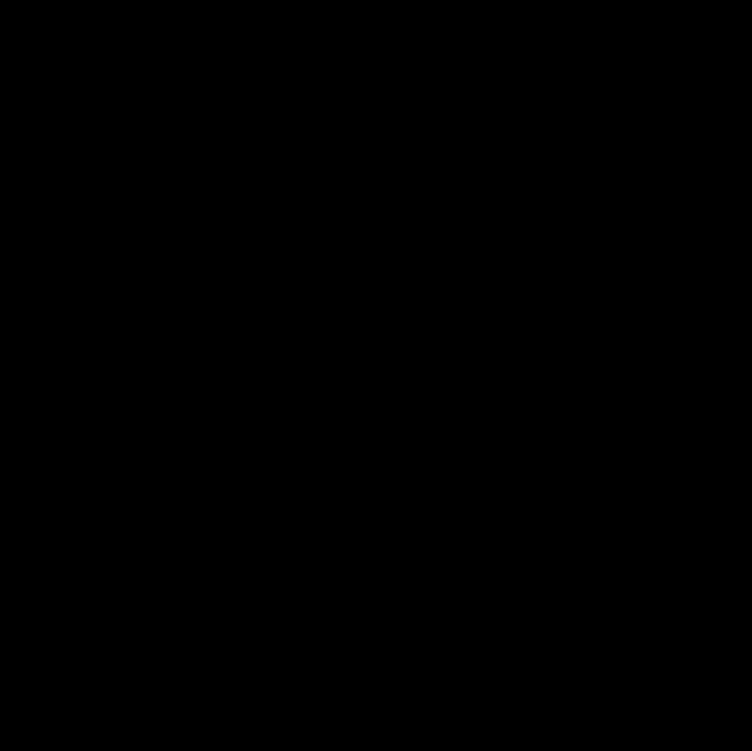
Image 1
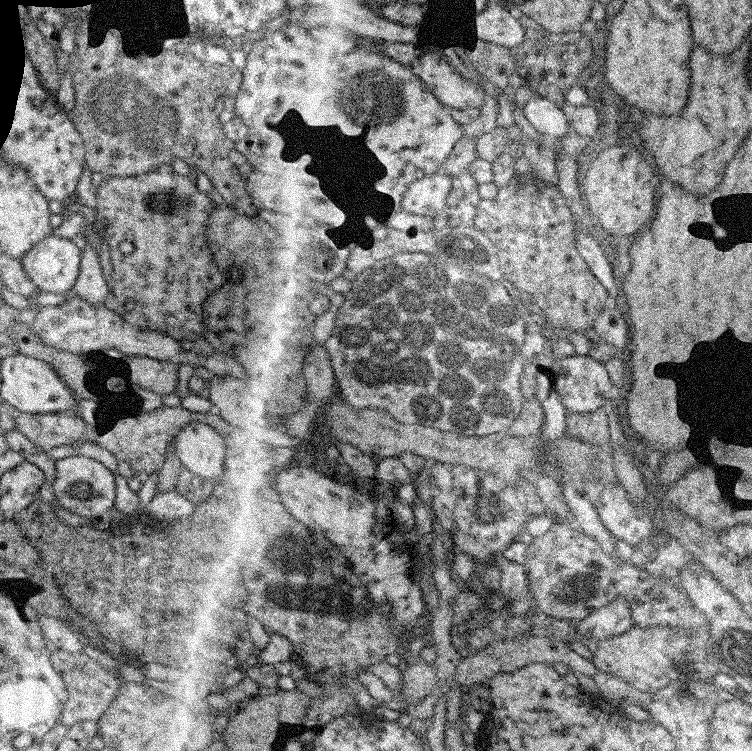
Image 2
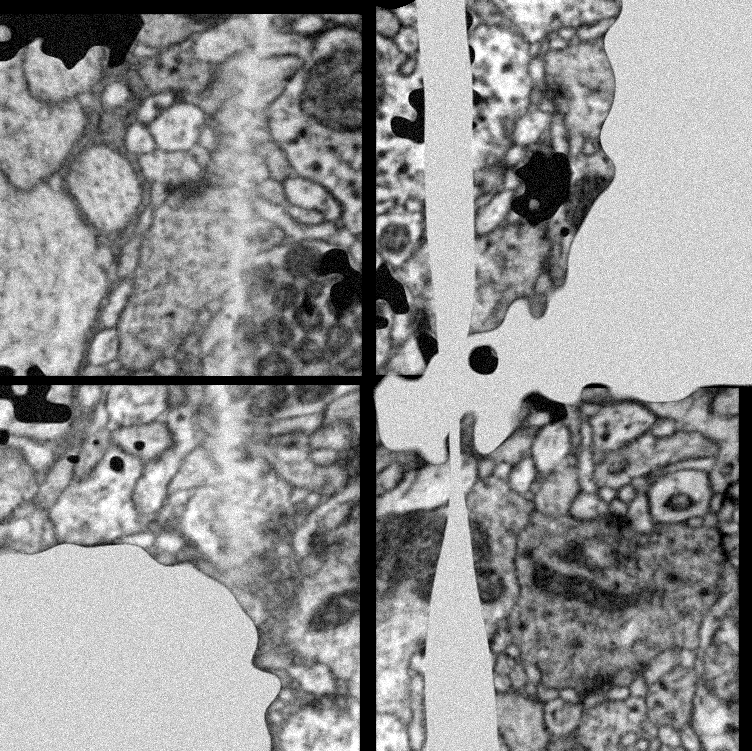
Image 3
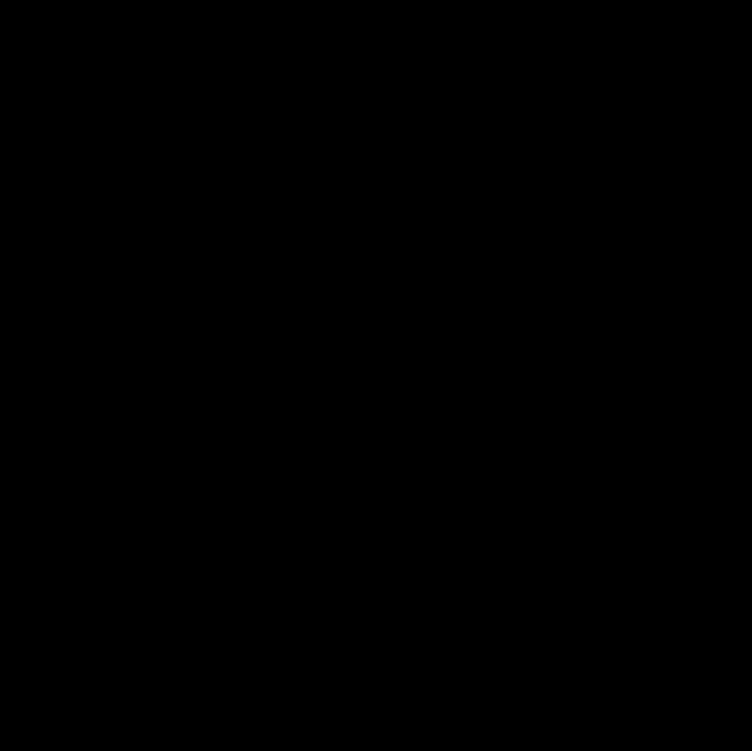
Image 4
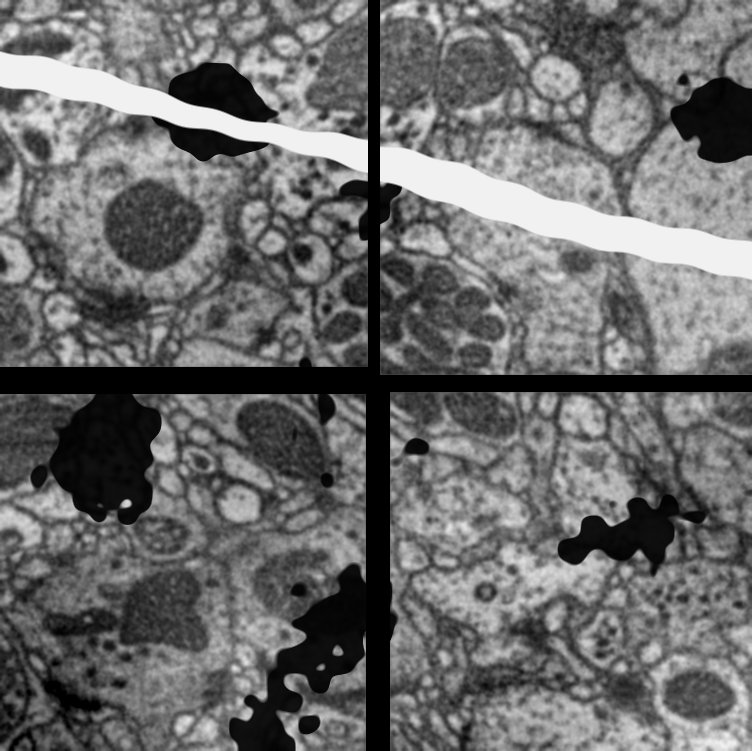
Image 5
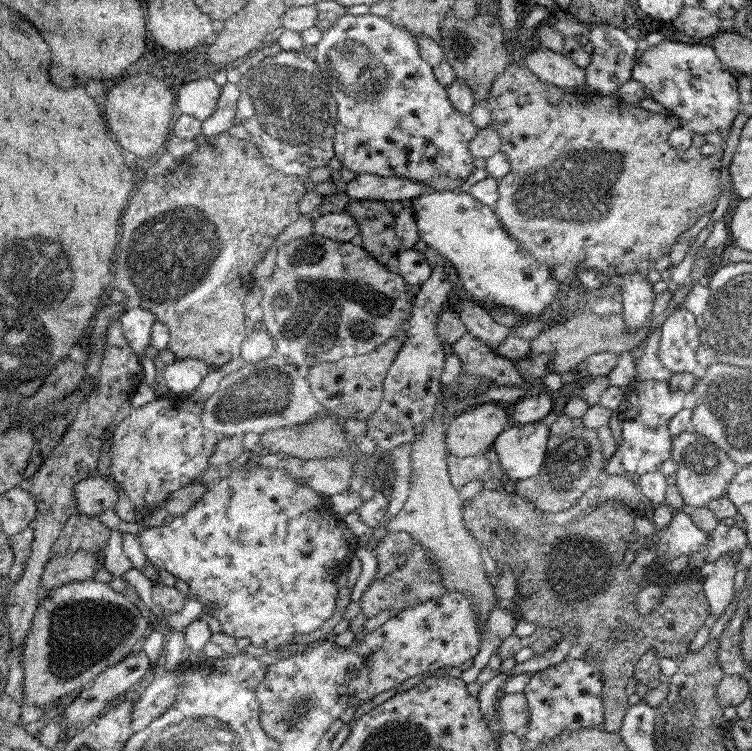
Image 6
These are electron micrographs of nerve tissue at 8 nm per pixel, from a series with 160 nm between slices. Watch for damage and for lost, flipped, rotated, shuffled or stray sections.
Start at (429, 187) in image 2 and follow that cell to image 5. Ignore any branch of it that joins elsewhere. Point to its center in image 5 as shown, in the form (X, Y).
(339, 218)

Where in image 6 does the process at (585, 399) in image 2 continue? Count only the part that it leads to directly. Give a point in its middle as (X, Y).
(182, 379)

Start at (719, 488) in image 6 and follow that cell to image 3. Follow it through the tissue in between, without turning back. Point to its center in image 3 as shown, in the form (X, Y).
(641, 457)

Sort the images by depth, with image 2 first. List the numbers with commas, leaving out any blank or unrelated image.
2, 3, 5, 6

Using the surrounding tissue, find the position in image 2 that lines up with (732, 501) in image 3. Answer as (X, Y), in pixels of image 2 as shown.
(13, 488)

